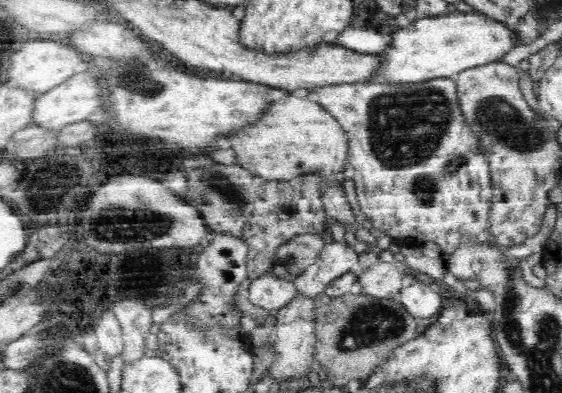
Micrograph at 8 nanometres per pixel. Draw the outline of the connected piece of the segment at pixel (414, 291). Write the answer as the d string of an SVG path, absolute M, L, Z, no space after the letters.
M408 281L398 297L419 318L431 318L447 304L439 292L423 281Z

